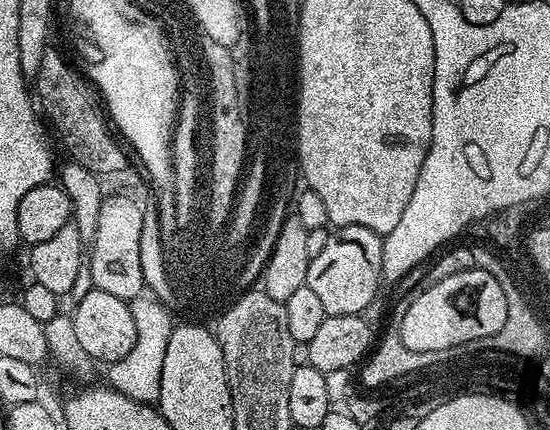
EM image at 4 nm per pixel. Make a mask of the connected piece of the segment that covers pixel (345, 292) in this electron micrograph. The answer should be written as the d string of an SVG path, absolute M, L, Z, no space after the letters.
M364 226L334 228L328 238L328 243L324 245L324 250L320 250L320 254L311 256L306 287L316 293L328 316L357 316L365 313L364 310L373 302L378 287L383 287L384 284L382 279L382 242L383 237L377 236L375 232Z

